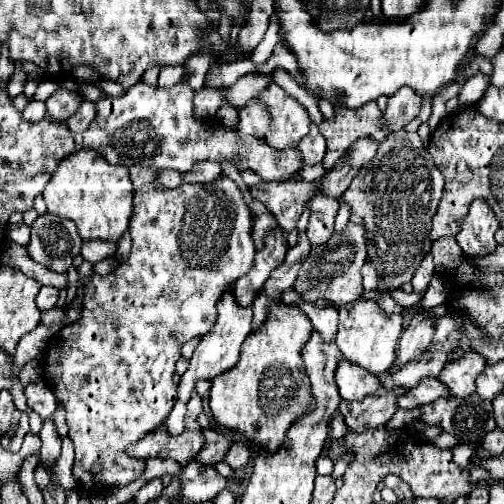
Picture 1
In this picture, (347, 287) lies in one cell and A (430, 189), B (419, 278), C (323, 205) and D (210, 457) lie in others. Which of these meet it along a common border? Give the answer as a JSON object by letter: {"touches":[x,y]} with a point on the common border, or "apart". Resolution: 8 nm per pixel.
{"A":{"touches":[364,233]},"B":"apart","C":{"touches":[324,243]},"D":"apart"}

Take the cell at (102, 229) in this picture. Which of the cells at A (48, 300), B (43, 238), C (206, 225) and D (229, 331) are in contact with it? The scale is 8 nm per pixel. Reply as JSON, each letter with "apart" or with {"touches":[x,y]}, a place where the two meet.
{"A":"apart","B":{"touches":[70,220]},"C":{"touches":[133,210]},"D":"apart"}

